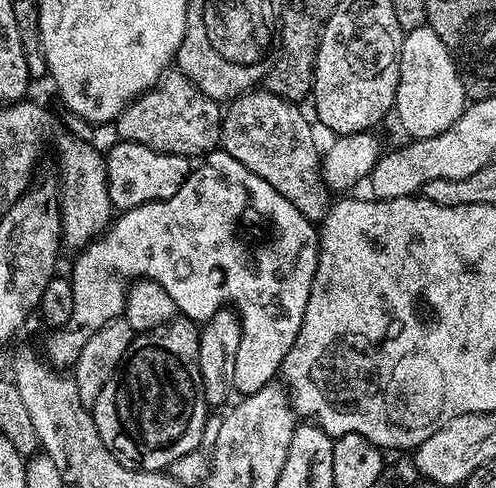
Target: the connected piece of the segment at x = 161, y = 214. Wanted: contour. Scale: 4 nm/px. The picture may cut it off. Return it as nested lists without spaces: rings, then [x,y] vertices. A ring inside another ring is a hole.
[[[212,150],[206,153],[206,160],[207,164],[200,168],[198,165],[188,174],[173,198],[119,212],[108,224],[107,231],[76,255],[79,257],[69,271],[73,286],[73,314],[65,326],[46,333],[45,356],[54,367],[70,369],[93,333],[110,320],[124,315],[125,283],[119,277],[124,276],[127,282],[136,278],[156,280],[173,299],[176,309],[193,322],[205,322],[219,308],[234,306],[243,324],[243,352],[238,354],[239,385],[234,388],[236,393],[251,396],[280,375],[285,354],[289,354],[293,342],[297,342],[305,318],[305,306],[309,302],[309,290],[317,274],[319,234],[316,225],[303,217],[293,202],[281,198],[265,178],[257,178],[257,174],[245,170],[245,166],[227,152]],[[239,220],[253,235],[260,236],[259,248],[249,252],[243,248],[237,234]]]

